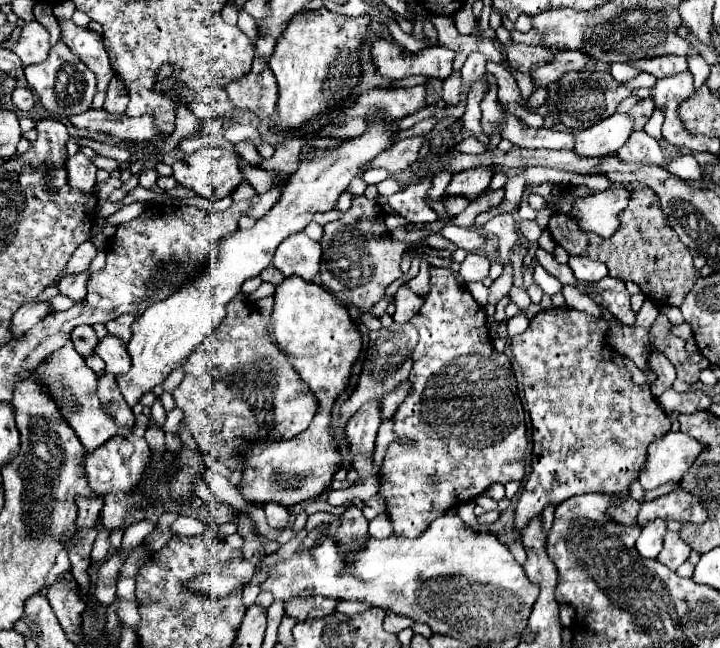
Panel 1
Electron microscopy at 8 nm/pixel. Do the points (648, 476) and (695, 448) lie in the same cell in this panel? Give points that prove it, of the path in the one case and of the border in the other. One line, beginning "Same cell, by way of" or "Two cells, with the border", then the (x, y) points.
Same cell, by way of (673, 463)

